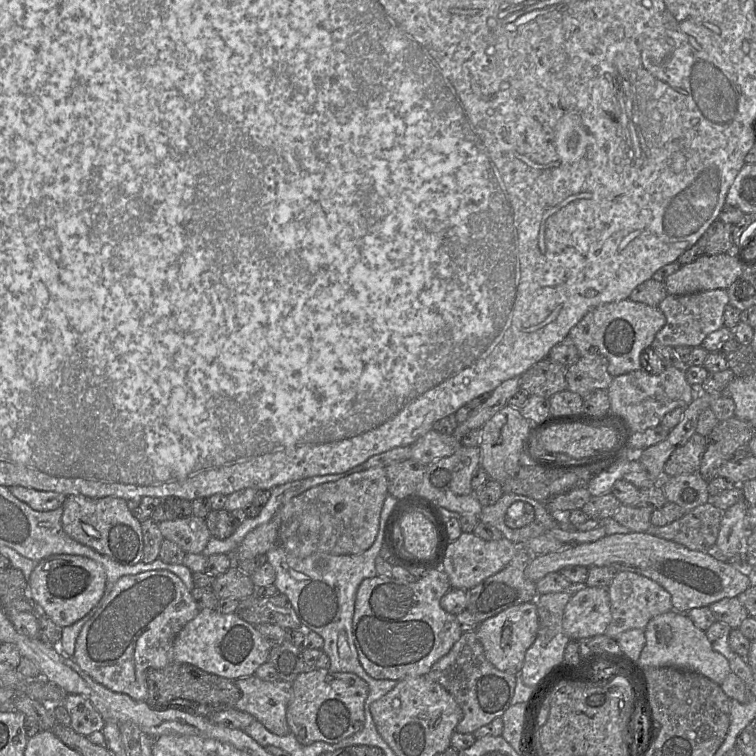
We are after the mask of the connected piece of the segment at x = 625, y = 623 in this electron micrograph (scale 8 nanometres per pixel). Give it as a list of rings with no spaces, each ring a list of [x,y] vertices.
[[[617,572],[607,589],[612,619],[604,634],[613,639],[627,630],[644,630],[652,618],[673,610],[671,596],[661,585],[634,572]]]

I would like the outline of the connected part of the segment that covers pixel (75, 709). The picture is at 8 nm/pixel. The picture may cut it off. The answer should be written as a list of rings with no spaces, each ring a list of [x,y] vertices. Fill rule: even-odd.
[[[68,694],[62,705],[70,715],[70,727],[80,735],[87,737],[96,731],[102,731],[106,724],[93,704],[84,696]]]

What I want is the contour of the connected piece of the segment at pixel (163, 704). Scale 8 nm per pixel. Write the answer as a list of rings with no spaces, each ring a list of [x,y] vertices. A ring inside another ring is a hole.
[[[172,662],[161,669],[148,670],[145,703],[154,710],[178,709],[209,718],[212,714],[233,709],[240,698],[234,680],[207,673],[188,663]]]

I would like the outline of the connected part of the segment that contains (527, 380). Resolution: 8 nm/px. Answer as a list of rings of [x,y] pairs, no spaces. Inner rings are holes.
[[[548,358],[533,364],[519,377],[519,390],[528,396],[550,398],[567,389],[567,367]]]

